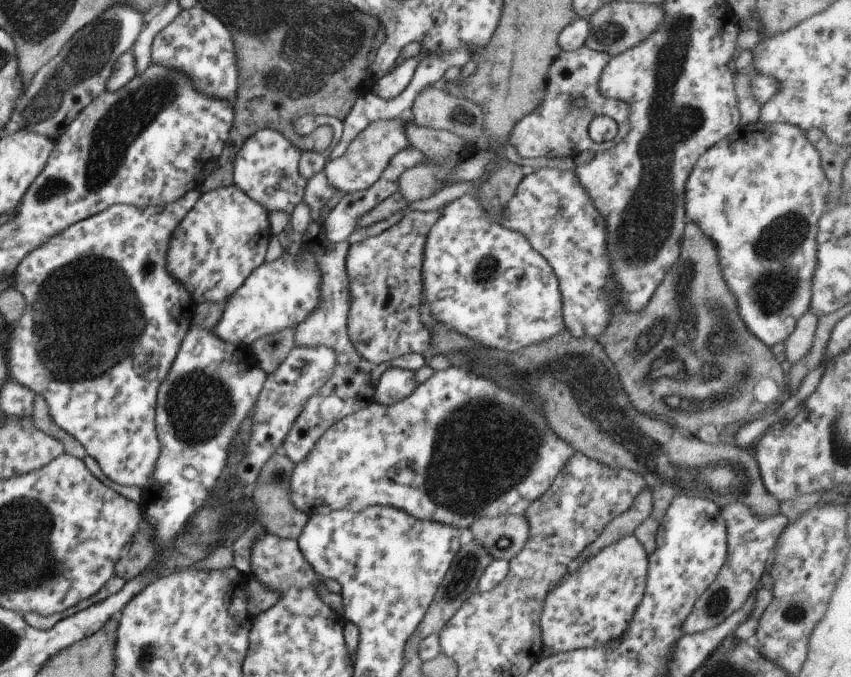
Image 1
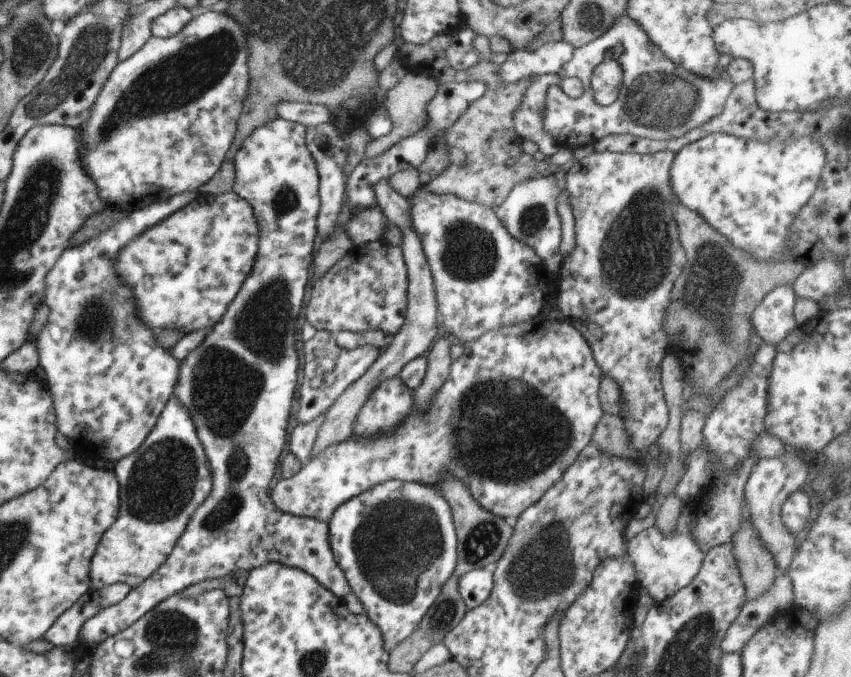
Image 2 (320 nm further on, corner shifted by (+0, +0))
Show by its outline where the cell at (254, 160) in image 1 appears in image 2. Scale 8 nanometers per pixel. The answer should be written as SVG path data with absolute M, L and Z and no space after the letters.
M275 118L272 120L268 120L266 123L260 124L258 127L255 127L255 130L251 131L251 134L247 135L247 138L243 139L242 145L237 149L237 152L235 152L233 157L233 169L234 169L234 181L232 190L235 191L235 194L239 196L239 198L242 198L249 206L252 208L254 217L256 218L256 223L258 226L258 245L257 245L257 252L251 267L251 270L248 272L248 275L245 277L245 280L241 283L241 286L239 287L239 290L237 291L237 294L235 295L235 298L231 300L230 304L227 305L227 310L225 311L225 314L210 328L207 330L206 335L204 336L204 339L183 359L178 362L178 377L173 389L173 392L171 394L175 395L177 400L185 407L185 410L190 414L191 420L194 424L194 429L197 435L197 438L199 439L199 442L201 443L201 446L203 447L206 461L208 462L208 468L210 470L210 477L211 477L211 490L209 491L209 494L205 497L205 500L193 511L193 514L191 515L191 518L189 519L189 522L186 524L186 529L183 531L183 534L177 539L177 542L173 545L173 548L171 549L171 552L167 555L167 558L161 563L161 566L151 574L151 576L148 576L143 582L140 582L135 588L130 589L130 591L121 599L121 602L118 602L117 604L102 608L97 614L94 614L91 618L88 618L80 628L80 632L78 633L78 638L76 640L76 645L81 642L81 644L87 644L91 643L94 646L99 644L100 642L103 642L103 639L109 638L110 636L113 636L114 634L117 634L119 631L122 631L124 628L127 628L130 624L133 624L138 618L141 618L143 614L146 612L149 612L152 608L155 608L161 602L163 599L169 598L171 595L174 595L175 593L181 592L184 588L187 588L187 586L191 586L191 584L197 584L197 582L201 582L202 580L211 580L211 578L221 578L224 577L226 574L233 573L235 570L246 570L250 571L251 569L254 569L255 567L263 566L267 563L279 563L280 565L285 565L286 567L295 567L296 569L302 570L303 572L306 572L309 576L312 576L321 586L324 586L325 589L330 590L336 597L339 597L343 599L346 594L349 591L348 584L346 581L346 578L344 577L343 571L336 565L336 562L332 558L332 549L330 549L329 543L328 543L328 523L315 520L314 518L309 518L306 516L295 516L290 515L289 513L281 513L280 510L277 510L274 507L274 504L271 502L271 499L269 496L267 496L267 488L269 488L269 482L271 482L271 478L273 476L277 476L277 466L279 464L279 460L282 456L282 454L286 451L285 449L285 436L287 436L287 424L290 420L290 411L289 408L291 408L291 402L293 402L293 399L295 397L296 391L295 386L297 386L297 368L299 368L299 364L297 363L297 355L295 355L295 349L293 348L293 344L295 344L295 321L300 314L299 309L302 306L302 303L304 302L303 299L303 288L305 288L305 284L310 281L309 276L309 264L312 263L313 254L316 251L316 246L318 242L316 242L313 238L315 238L316 234L316 216L318 215L318 208L320 205L320 198L318 195L318 174L316 171L316 166L313 160L313 157L311 154L309 154L309 151L306 147L305 142L305 127L302 124L283 120L281 118Z

